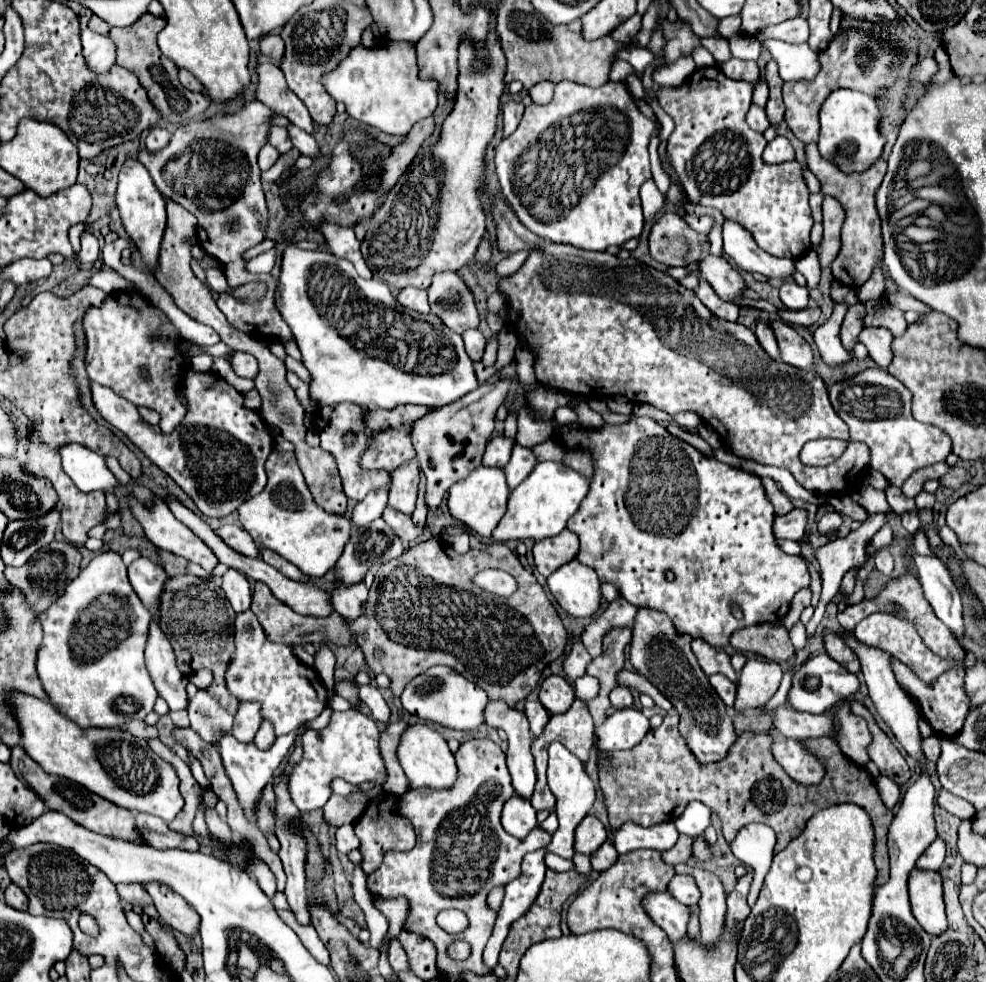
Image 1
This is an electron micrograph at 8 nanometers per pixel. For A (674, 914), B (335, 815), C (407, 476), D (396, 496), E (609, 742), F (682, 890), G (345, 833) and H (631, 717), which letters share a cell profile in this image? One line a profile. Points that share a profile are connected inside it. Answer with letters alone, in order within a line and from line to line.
A
B
C D
E H
F
G

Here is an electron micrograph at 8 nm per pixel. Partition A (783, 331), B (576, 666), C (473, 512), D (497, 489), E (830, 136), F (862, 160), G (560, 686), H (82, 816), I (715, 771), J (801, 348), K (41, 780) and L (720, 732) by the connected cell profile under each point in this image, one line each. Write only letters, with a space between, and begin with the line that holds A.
A J
B
C D
E F
G
H K
I
L

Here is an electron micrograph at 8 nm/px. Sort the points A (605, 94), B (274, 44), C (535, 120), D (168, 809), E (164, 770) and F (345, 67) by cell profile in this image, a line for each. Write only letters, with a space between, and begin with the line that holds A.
A C
B
D E
F

